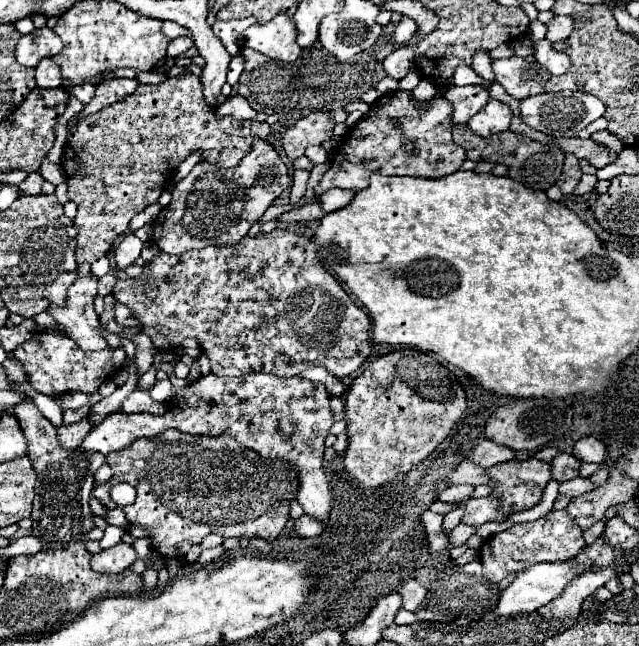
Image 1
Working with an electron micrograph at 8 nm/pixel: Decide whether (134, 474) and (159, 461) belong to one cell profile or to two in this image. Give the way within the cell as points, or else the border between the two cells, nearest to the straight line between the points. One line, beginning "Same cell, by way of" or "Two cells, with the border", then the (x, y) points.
Same cell, by way of (146, 469)

